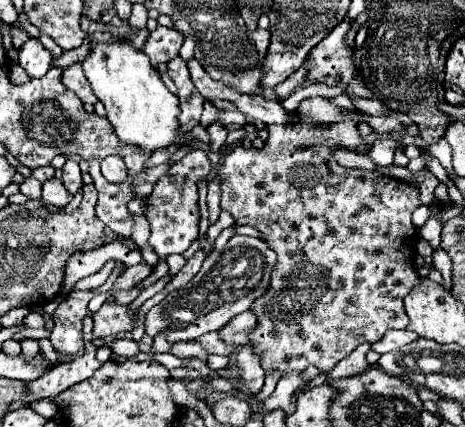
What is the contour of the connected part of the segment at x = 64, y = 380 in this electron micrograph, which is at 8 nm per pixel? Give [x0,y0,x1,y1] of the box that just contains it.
[28,343,102,401]

